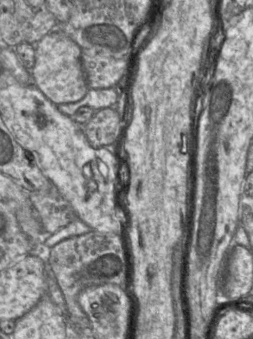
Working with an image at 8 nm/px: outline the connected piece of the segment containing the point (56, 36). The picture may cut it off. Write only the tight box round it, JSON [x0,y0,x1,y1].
[30,27,88,105]

